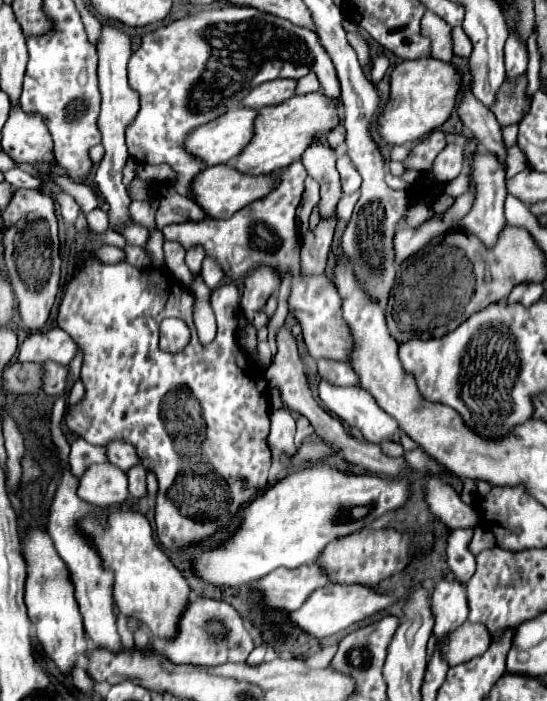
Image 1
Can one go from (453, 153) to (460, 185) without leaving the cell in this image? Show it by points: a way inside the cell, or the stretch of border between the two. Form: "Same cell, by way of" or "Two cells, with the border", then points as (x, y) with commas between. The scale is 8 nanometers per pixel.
Two cells, with the border (443, 187), (447, 183), (452, 182), (452, 180), (455, 180), (465, 170)

